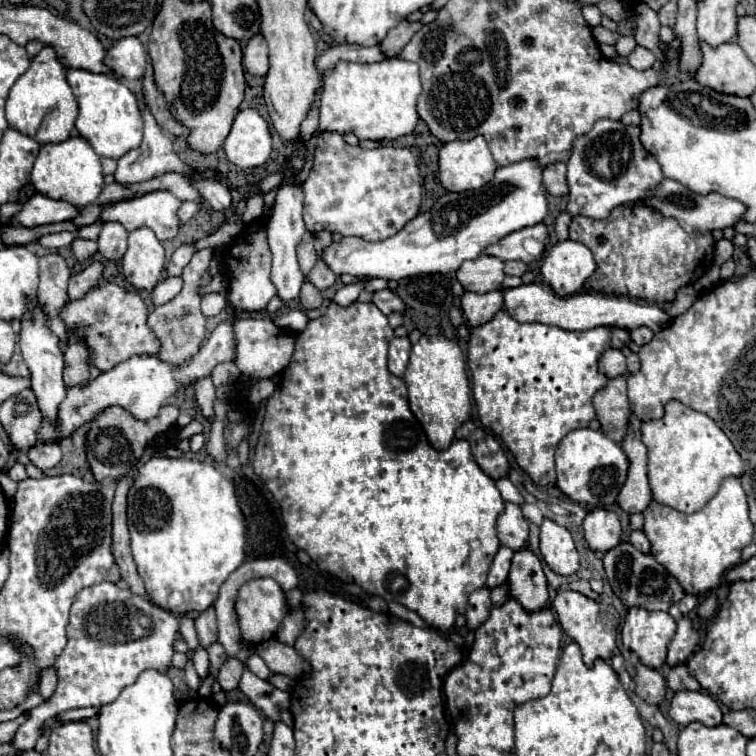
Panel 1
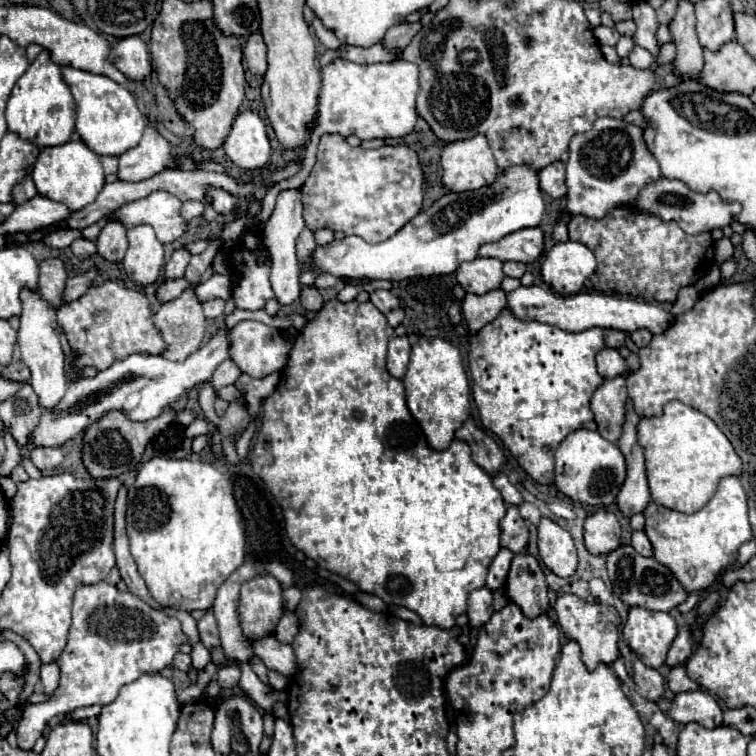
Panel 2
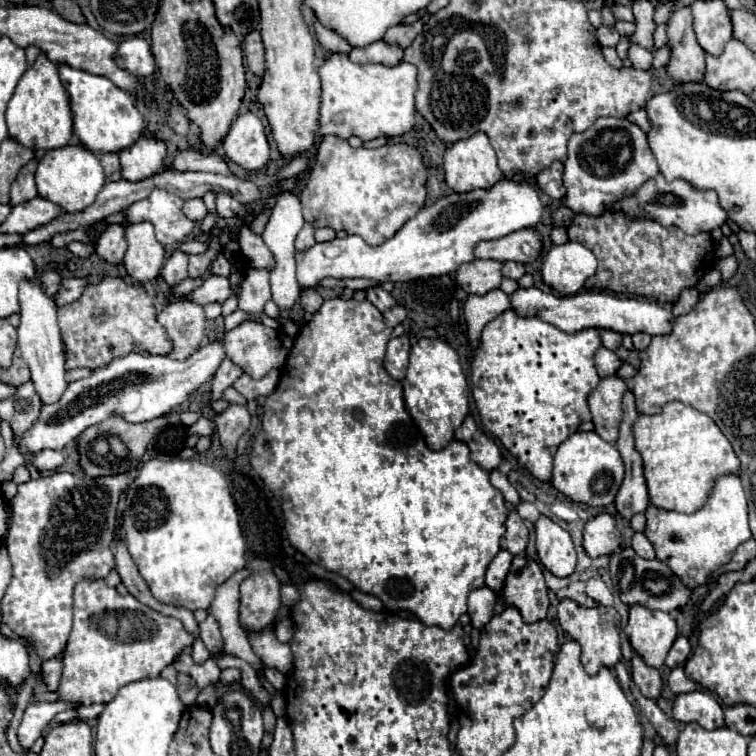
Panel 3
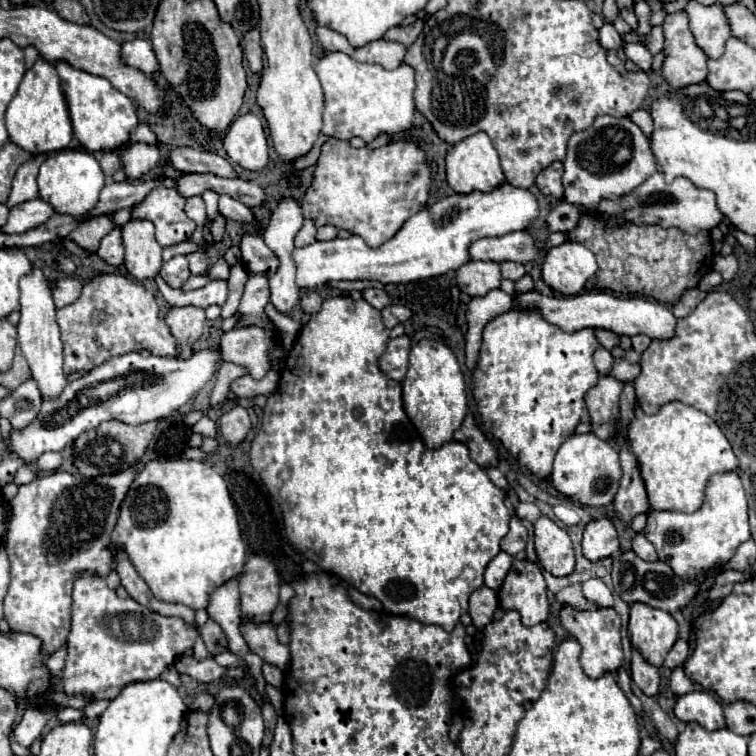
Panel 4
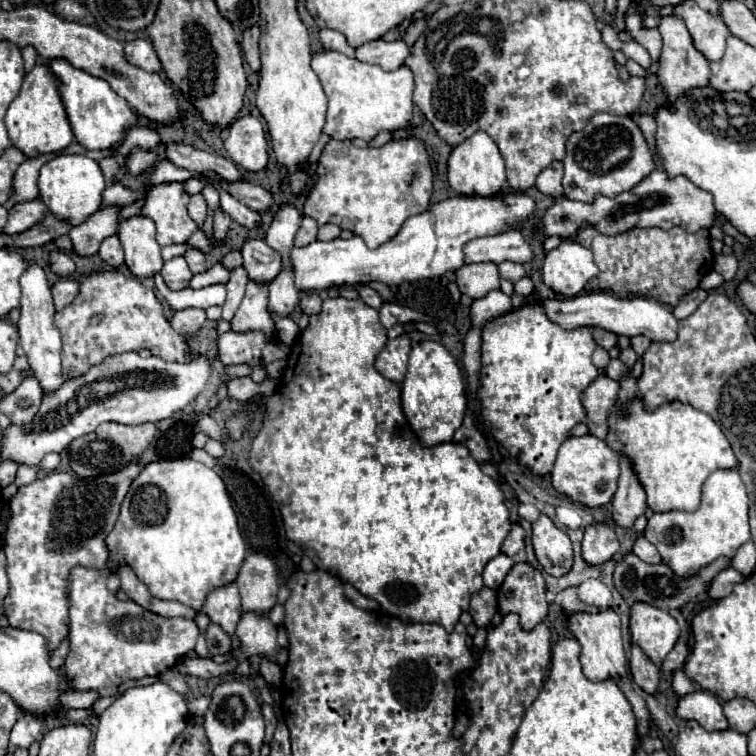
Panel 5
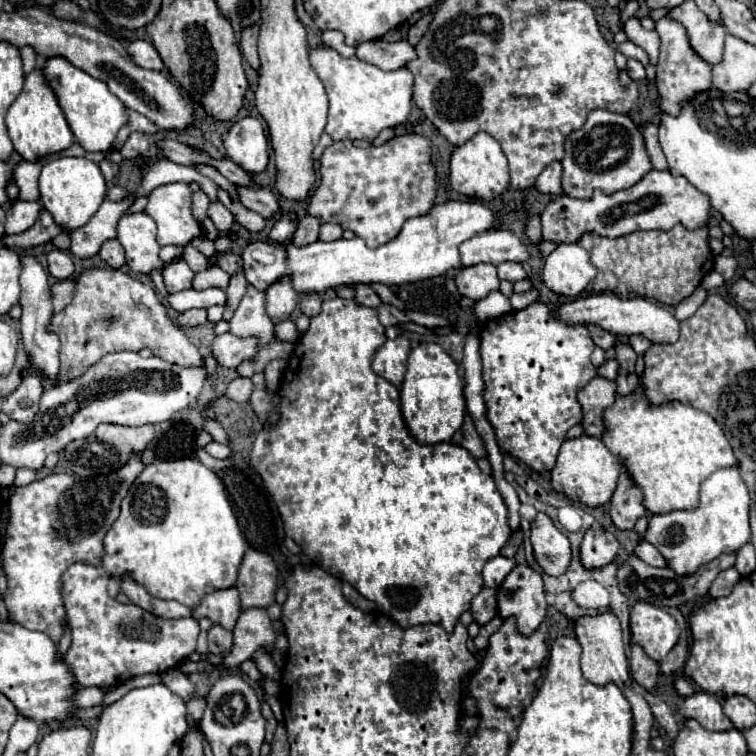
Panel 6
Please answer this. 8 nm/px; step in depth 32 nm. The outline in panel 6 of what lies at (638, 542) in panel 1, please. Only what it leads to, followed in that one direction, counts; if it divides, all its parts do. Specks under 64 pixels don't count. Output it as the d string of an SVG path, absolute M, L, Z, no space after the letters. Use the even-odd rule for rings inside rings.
M640 542L636 546L636 556L642 558L646 564L656 566L656 568L666 568L668 566L666 560L664 560L664 556L660 556L660 552L652 544L648 544L648 542Z

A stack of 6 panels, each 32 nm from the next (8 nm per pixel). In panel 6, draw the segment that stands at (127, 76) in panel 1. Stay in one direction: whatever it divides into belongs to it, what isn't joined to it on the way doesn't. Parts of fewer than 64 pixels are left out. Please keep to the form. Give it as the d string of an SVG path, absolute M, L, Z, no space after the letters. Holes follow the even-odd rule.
M134 40L128 44L128 52L134 64L138 64L140 68L148 68L148 70L166 70L164 62L160 60L160 54L156 52L156 48L152 46L152 42L146 40Z

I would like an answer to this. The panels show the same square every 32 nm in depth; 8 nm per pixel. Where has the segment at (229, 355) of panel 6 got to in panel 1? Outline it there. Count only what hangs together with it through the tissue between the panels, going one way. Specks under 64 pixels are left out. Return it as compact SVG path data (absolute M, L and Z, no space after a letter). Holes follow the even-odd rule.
M238 320L234 324L234 332L236 332L236 366L242 374L250 376L250 378L268 378L274 376L278 372L282 372L292 358L294 352L294 342L296 336L288 334L286 330L274 326L268 320Z

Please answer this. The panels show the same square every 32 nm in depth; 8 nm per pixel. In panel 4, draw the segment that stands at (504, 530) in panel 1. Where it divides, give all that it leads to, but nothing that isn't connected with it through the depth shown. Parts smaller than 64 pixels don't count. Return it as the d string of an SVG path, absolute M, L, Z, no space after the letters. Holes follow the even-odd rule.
M518 516L510 518L510 532L502 540L502 550L508 552L510 556L516 556L520 550L526 546L526 528L522 526Z

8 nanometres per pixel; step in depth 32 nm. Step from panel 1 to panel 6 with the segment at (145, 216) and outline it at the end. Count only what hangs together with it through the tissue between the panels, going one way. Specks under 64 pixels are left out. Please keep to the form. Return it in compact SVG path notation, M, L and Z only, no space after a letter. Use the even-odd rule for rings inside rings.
M164 184L150 192L146 214L158 224L160 246L188 246L196 236L202 236L200 222L192 216L190 184Z

